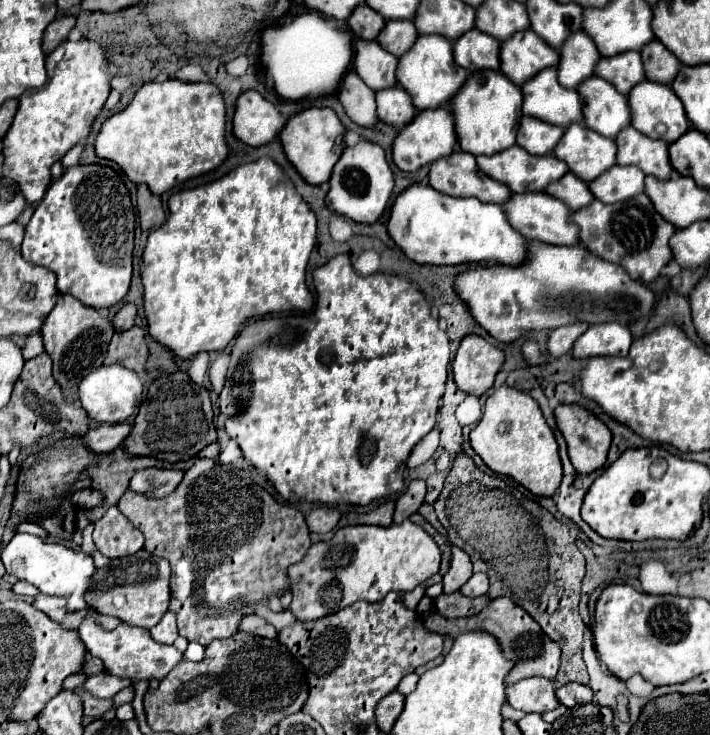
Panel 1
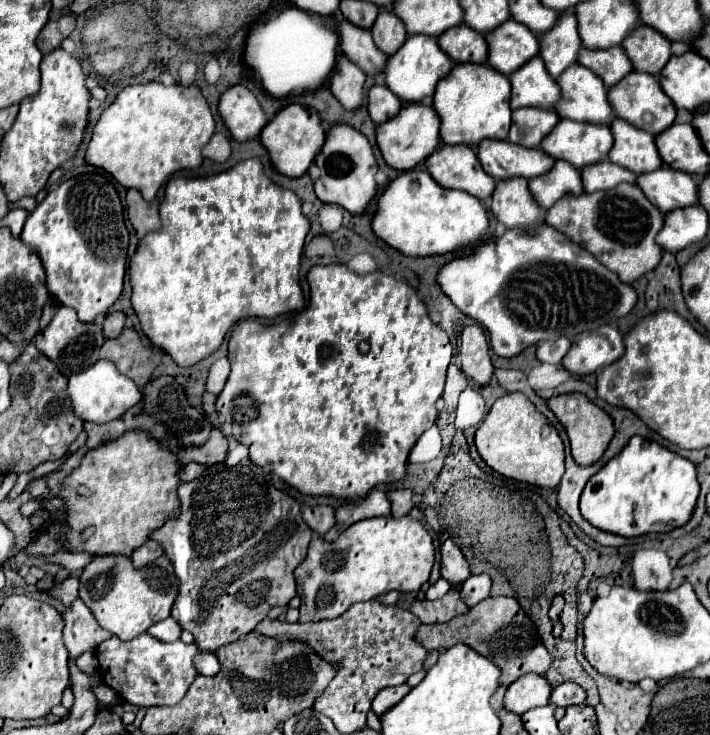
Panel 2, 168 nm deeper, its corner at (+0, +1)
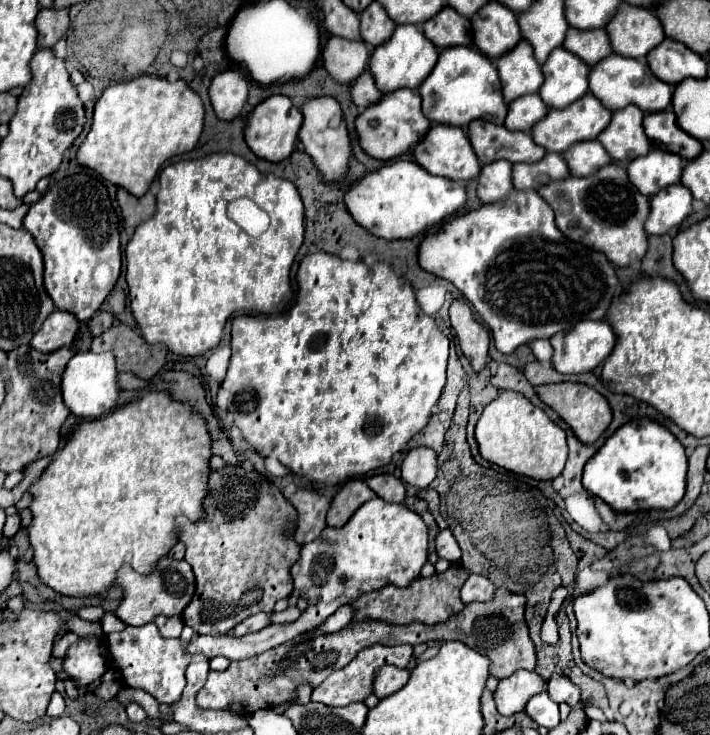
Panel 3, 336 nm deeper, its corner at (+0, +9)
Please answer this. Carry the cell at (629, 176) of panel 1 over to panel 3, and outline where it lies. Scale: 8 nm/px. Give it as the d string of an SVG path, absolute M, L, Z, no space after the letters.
M598 141L574 143L574 147L570 147L570 151L566 151L566 153L562 153L562 157L566 159L572 177L586 177L586 175L598 171L598 167L612 163L606 149Z

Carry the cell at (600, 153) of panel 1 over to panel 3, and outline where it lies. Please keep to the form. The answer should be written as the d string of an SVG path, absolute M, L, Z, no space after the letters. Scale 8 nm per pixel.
M586 93L582 99L578 99L578 103L572 103L570 107L550 109L546 119L542 119L536 127L530 129L530 135L532 135L534 143L544 147L546 151L562 153L562 151L566 151L570 145L574 145L578 141L596 139L600 135L600 131L604 131L608 127L610 117L612 117L612 111L602 107L602 103L598 103L598 99L592 93Z

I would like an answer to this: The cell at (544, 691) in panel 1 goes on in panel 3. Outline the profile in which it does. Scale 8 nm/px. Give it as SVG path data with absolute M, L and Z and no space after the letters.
M520 669L498 683L498 689L494 691L494 703L498 713L510 717L524 711L528 699L542 691L546 691L546 683L542 681L542 677L536 671Z

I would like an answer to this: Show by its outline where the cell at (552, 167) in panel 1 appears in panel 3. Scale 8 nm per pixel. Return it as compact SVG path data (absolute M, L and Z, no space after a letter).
M474 119L468 127L468 139L480 163L492 163L494 159L506 159L510 163L536 163L546 151L538 147L530 133L508 131L504 125L486 123Z

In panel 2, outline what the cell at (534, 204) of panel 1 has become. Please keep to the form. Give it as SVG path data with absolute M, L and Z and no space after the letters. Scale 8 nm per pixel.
M528 179L498 181L490 209L506 229L528 229L546 221L546 209L536 203L528 189Z

